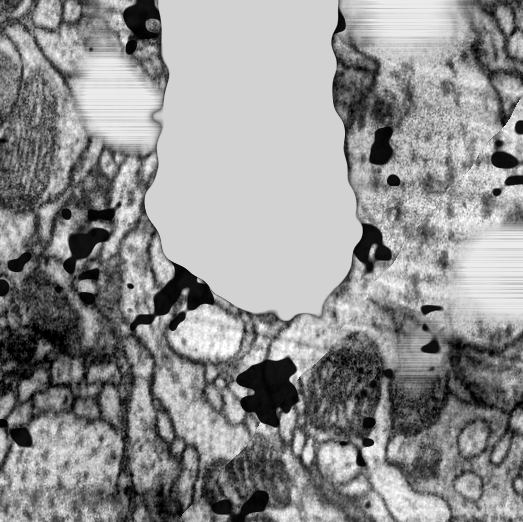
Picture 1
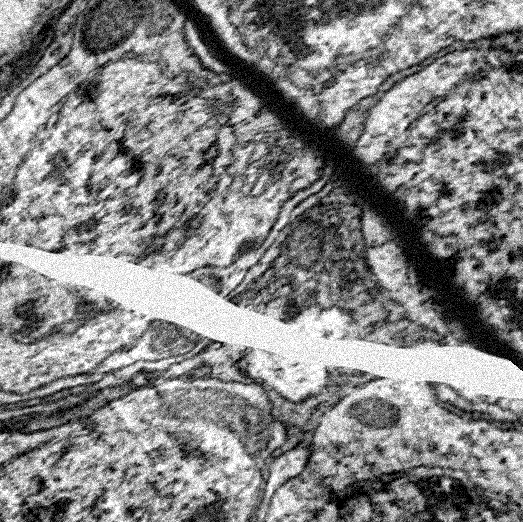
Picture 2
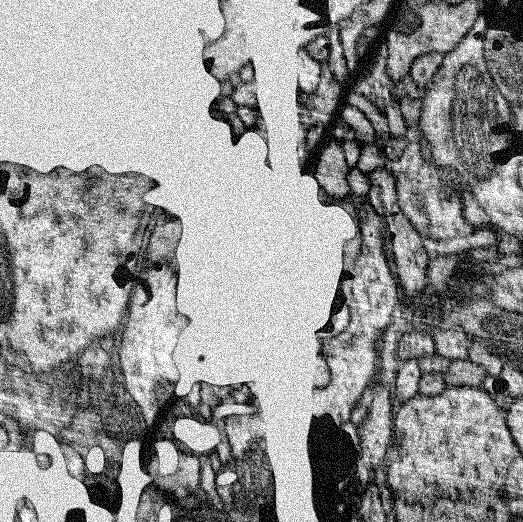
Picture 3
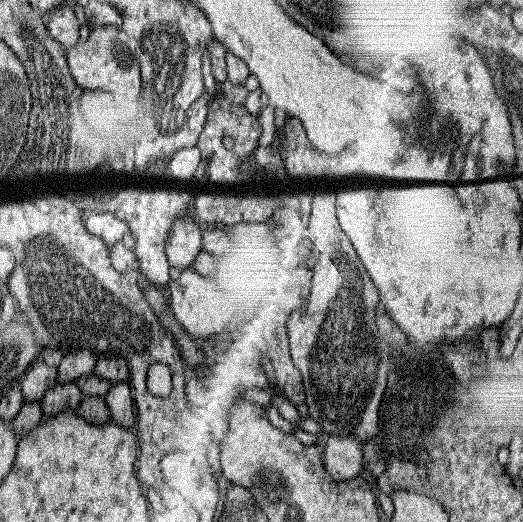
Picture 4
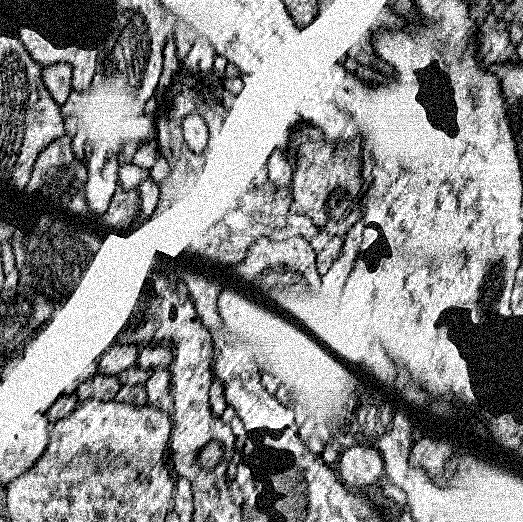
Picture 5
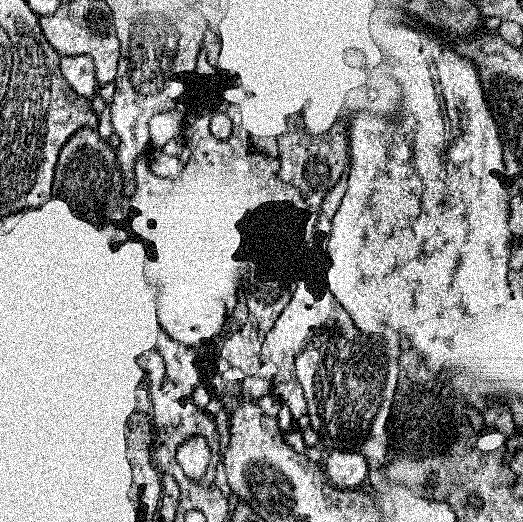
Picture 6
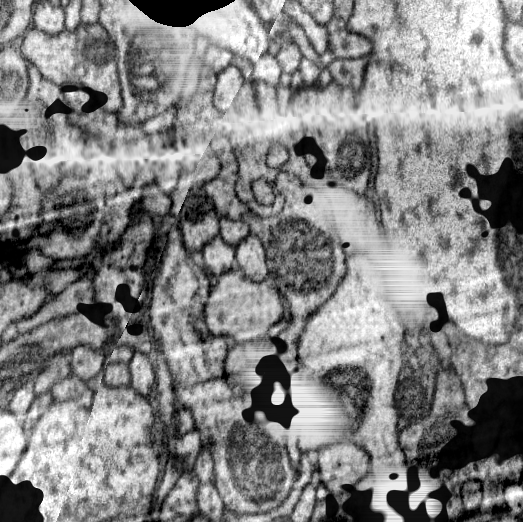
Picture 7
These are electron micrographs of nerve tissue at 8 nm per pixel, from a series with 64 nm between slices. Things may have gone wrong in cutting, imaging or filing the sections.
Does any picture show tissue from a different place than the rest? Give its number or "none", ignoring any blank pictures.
2

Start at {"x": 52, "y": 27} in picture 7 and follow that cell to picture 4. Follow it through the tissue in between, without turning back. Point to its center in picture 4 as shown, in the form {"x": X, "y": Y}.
{"x": 64, "y": 26}

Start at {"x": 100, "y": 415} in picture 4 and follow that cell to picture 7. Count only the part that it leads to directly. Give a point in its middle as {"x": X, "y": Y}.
{"x": 116, "y": 376}

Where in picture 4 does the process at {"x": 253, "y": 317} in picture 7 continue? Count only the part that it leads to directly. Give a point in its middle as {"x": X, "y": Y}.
{"x": 203, "y": 309}

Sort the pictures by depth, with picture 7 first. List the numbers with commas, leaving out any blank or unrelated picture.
7, 3, 1, 5, 6, 4

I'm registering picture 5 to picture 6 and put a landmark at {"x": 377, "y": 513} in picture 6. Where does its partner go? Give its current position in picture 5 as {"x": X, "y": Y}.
{"x": 395, "y": 508}

